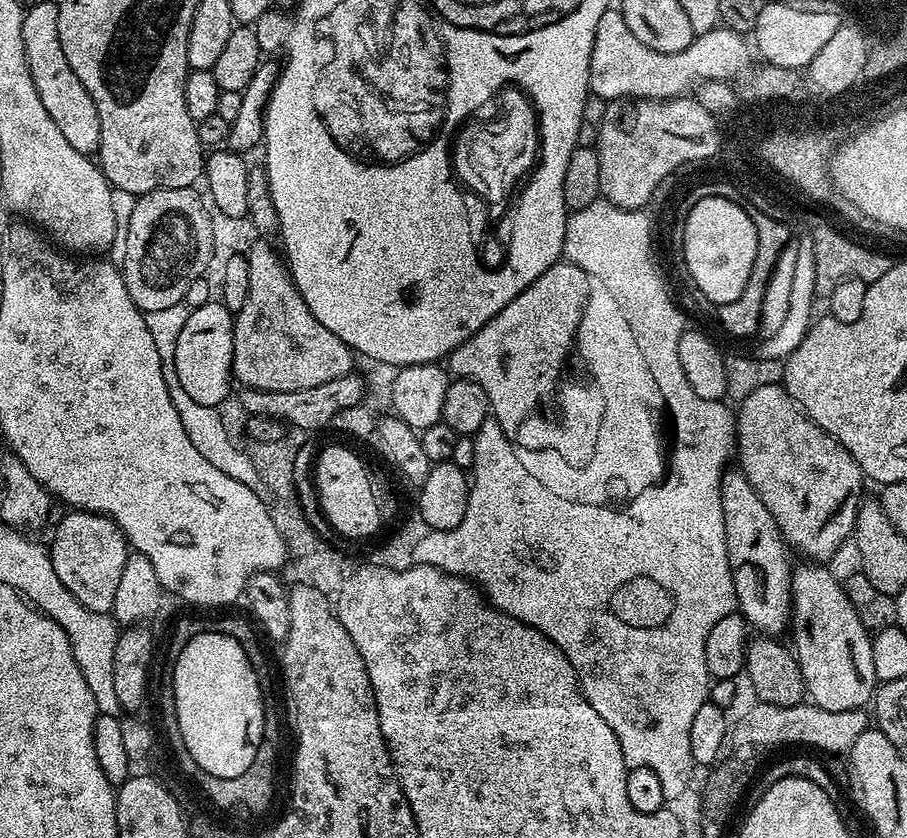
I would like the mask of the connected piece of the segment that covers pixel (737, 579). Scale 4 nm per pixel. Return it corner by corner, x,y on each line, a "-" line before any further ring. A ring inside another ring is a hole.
725,471
720,477
720,497
726,530
726,558
732,571
737,609
757,633
779,637
779,632
789,631
792,619
794,568
788,565
790,549
778,530
778,522
774,522
774,514
766,510
744,472

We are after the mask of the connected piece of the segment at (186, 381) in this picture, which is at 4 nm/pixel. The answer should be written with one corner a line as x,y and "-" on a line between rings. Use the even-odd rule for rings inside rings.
212,298
208,304
191,309
186,318
186,324
182,334
178,337
178,344
174,353
174,370
178,374
178,382
194,402
211,408
223,405
228,391
234,388
234,377
232,374
232,355
234,354
234,330
232,321
234,314
226,305
221,304
219,299

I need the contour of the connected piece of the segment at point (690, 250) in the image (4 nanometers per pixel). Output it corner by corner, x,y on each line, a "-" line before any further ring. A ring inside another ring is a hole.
722,197
702,198
689,212
684,226
684,258
687,275
692,275
696,288
713,306
729,304
746,290
750,270
754,270
754,258
758,254
758,234
756,220
747,208
727,201

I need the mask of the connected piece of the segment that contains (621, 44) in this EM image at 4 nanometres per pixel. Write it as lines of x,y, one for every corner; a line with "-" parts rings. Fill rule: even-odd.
610,6
602,14
602,19
598,21
598,30
594,30
594,50
590,54
590,82
588,87
591,95
601,96
606,101
610,100
675,100
677,96
683,96
691,93
699,84
707,80
722,80
732,81
736,74
743,68
747,68
750,64
750,58
748,58
748,48
750,52
750,44
748,44
743,35
729,28
723,26
717,26
714,30
710,30
706,34
696,36
692,41
692,45
685,50
685,52
659,52
658,50
650,50
650,46
645,46
642,41
636,37
630,30
630,26
626,26
626,18
620,13
619,7

